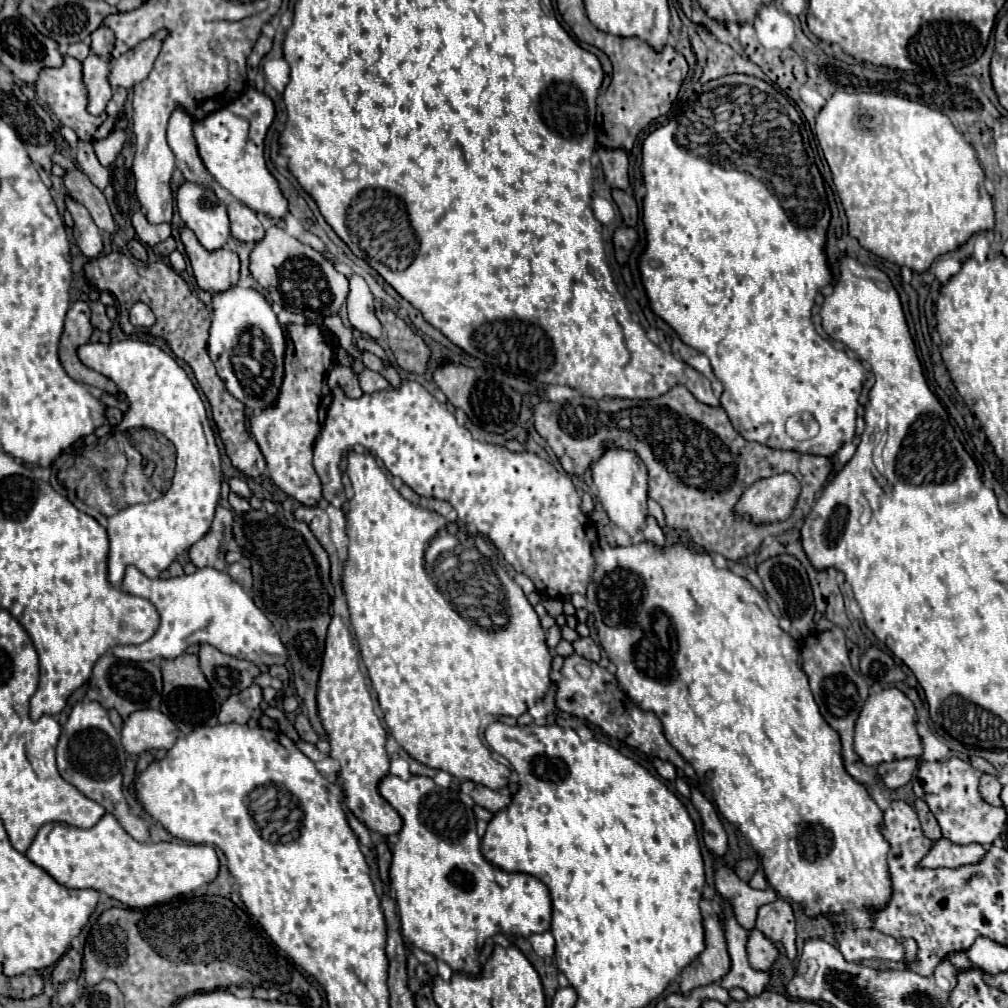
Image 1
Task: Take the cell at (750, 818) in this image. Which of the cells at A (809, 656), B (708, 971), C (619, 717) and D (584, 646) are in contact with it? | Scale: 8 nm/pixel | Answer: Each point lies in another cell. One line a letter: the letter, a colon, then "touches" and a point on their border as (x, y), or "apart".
A: touches (826, 720)
B: apart
C: touches (650, 713)
D: touches (599, 645)

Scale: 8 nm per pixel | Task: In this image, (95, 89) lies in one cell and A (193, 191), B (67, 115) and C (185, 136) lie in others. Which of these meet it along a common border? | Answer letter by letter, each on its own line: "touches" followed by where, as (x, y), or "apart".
A: apart
B: touches (88, 94)
C: apart

